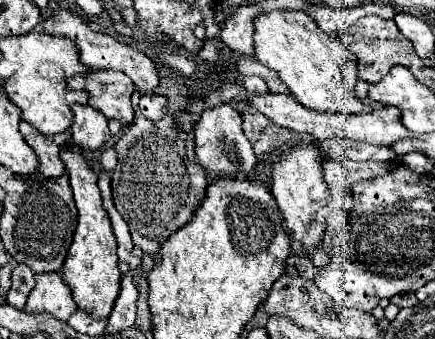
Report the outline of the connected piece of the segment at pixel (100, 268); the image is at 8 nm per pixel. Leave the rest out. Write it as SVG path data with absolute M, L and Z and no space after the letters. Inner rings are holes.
M62 147L60 157L70 175L70 187L72 187L76 209L80 215L78 227L74 233L74 241L68 249L66 263L62 267L62 277L64 277L64 281L68 281L72 293L74 293L74 301L80 309L92 313L96 319L108 317L112 311L112 305L118 297L122 275L118 271L118 255L116 255L118 243L116 243L116 237L114 237L114 231L110 225L110 217L108 217L106 209L102 207L100 189L96 185L98 175L94 173L94 169L86 161L86 157L80 151L76 151L76 147Z

